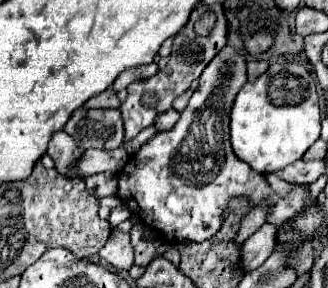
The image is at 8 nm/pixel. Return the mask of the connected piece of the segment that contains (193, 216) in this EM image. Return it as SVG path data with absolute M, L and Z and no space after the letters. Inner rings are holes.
M225 46L203 70L199 86L193 92L187 108L181 112L179 124L169 132L157 132L145 142L117 174L119 198L131 206L147 226L155 228L165 240L205 242L217 234L223 224L223 210L231 198L249 198L253 206L267 200L271 214L267 222L281 226L283 220L303 210L305 188L293 188L285 198L271 192L265 178L249 164L233 154L229 142L229 112L235 94L247 82L245 56ZM179 186L179 192L177 192Z

